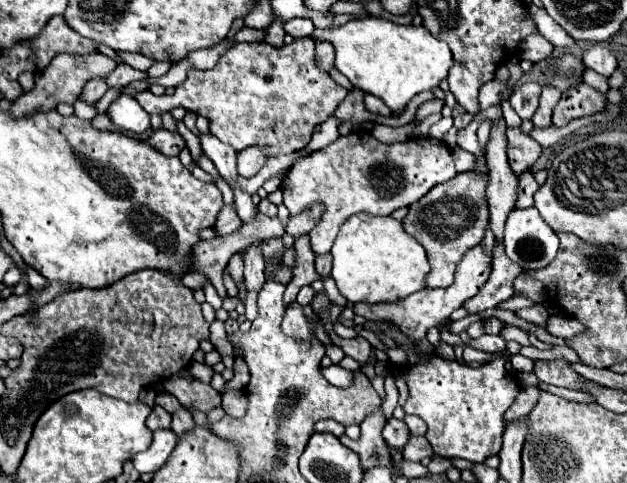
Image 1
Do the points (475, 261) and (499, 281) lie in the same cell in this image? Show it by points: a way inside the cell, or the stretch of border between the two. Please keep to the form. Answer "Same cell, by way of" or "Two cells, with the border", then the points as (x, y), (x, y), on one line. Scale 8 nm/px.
Two cells, with the border (462, 306), (468, 299), (474, 297), (486, 284), (486, 281), (488, 281), (489, 272), (491, 272), (491, 260)

